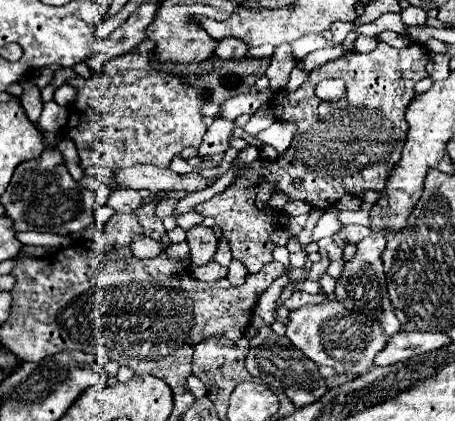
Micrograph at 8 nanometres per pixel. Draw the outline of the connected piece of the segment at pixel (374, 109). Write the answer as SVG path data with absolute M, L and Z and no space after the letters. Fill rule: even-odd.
M378 43L378 47L370 53L348 51L346 55L312 69L308 73L308 81L304 85L300 85L298 91L294 91L294 93L280 91L274 97L274 101L272 101L274 117L280 121L288 121L288 123L298 125L298 131L294 135L290 149L284 155L280 155L274 163L254 161L254 163L246 165L242 169L242 177L236 179L224 193L214 195L206 203L194 207L194 211L198 211L200 215L214 217L214 221L222 227L222 235L230 239L232 255L248 267L248 273L256 273L262 269L262 265L272 261L274 245L268 243L268 235L272 233L272 229L280 227L280 225L272 227L272 223L270 223L270 221L280 219L280 213L274 211L272 207L268 207L268 199L272 193L282 191L282 193L290 195L290 201L300 199L308 205L334 205L346 193L362 195L366 189L372 189L372 191L384 189L388 169L392 169L396 165L396 159L400 159L404 135L408 133L408 121L404 119L404 107L408 107L412 97L416 95L414 93L416 81L428 77L426 63L428 63L430 55L426 49L420 49L420 47L422 45L414 43L414 45L404 47L404 49L394 49L386 43ZM324 79L342 79L346 85L344 97L334 99L334 101L318 99L314 95L314 89ZM330 141L342 143L342 147L326 147ZM294 179L300 179L302 183L292 187Z

